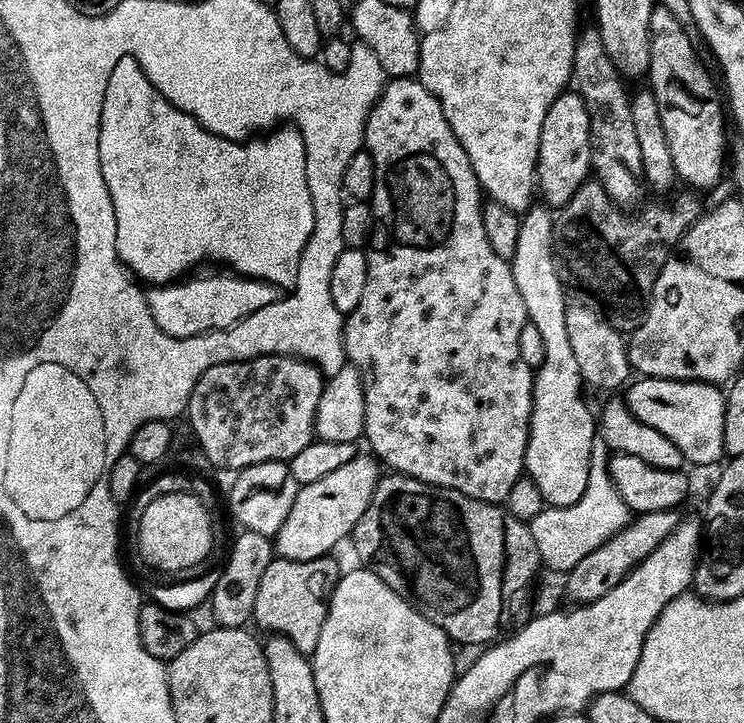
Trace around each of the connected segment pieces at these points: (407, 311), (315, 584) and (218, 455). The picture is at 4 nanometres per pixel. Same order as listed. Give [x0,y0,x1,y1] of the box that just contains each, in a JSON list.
[[344,77,534,505],[252,555,342,654],[186,356,325,470]]

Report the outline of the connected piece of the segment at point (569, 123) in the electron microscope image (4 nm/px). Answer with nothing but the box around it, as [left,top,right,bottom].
[536,90,592,210]

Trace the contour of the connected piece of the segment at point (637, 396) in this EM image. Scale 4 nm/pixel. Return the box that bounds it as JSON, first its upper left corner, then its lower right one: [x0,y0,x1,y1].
[622,376,725,465]

